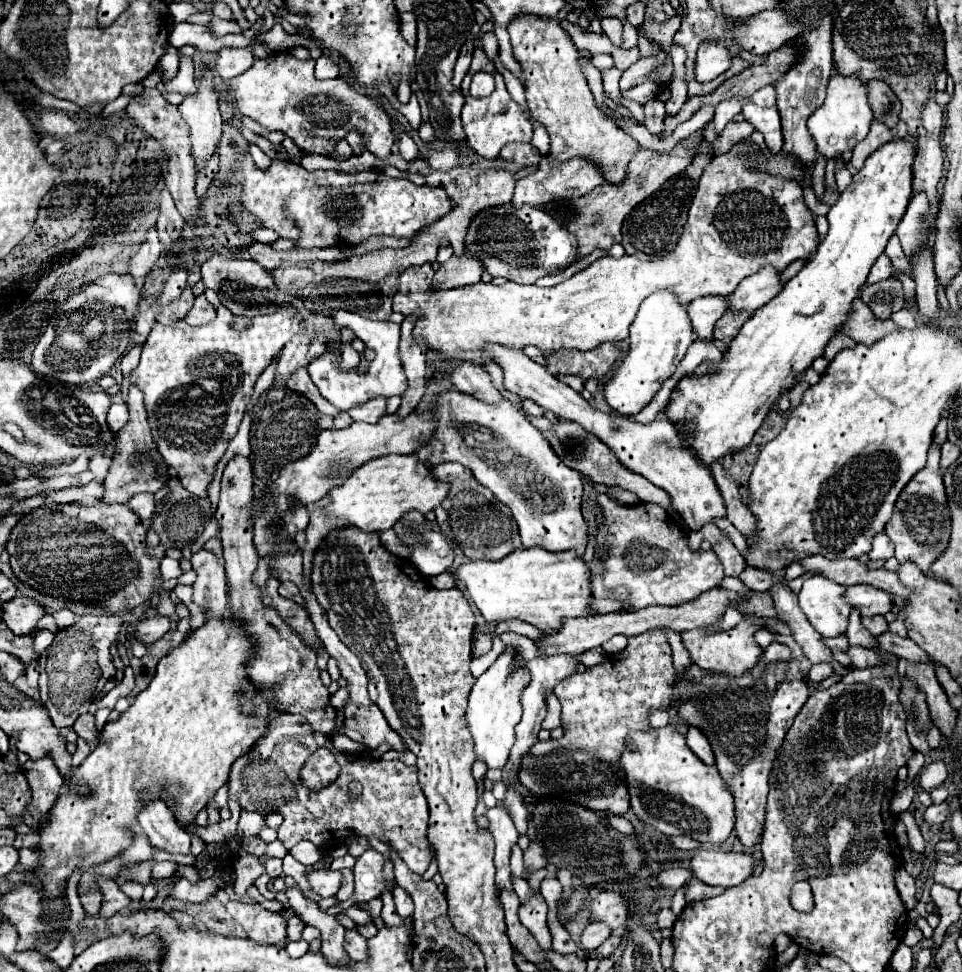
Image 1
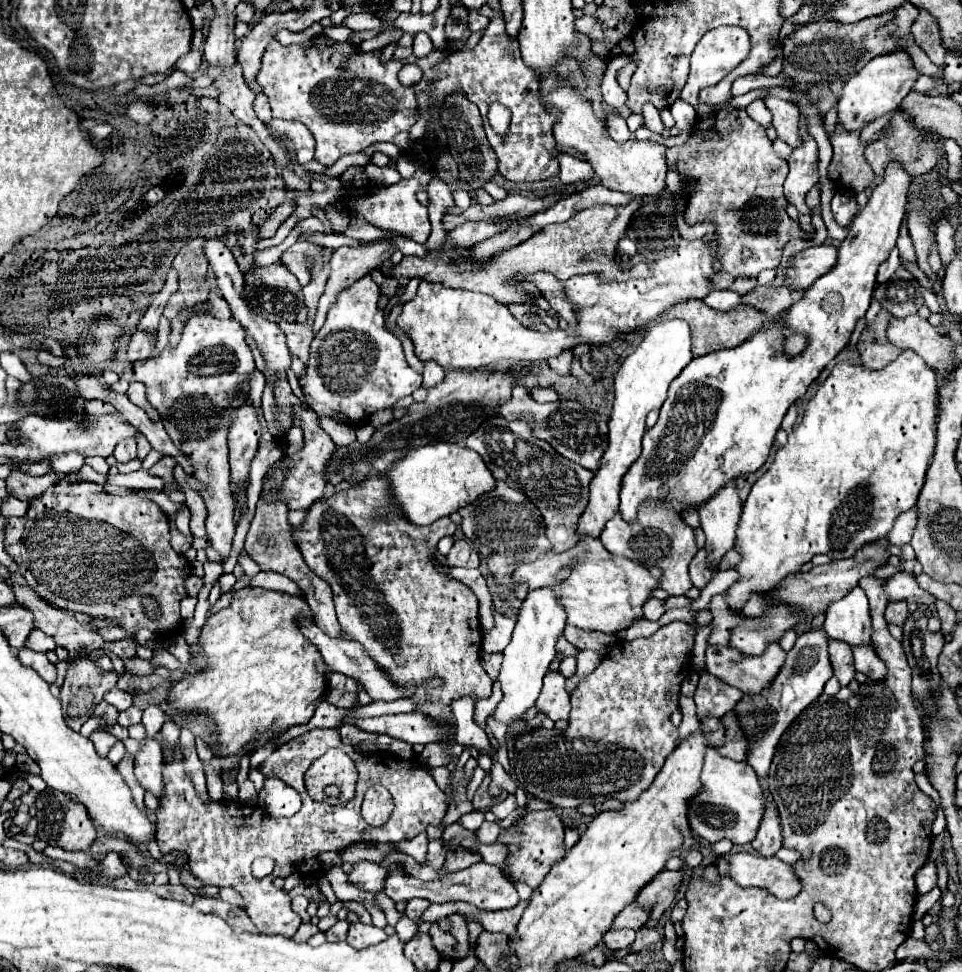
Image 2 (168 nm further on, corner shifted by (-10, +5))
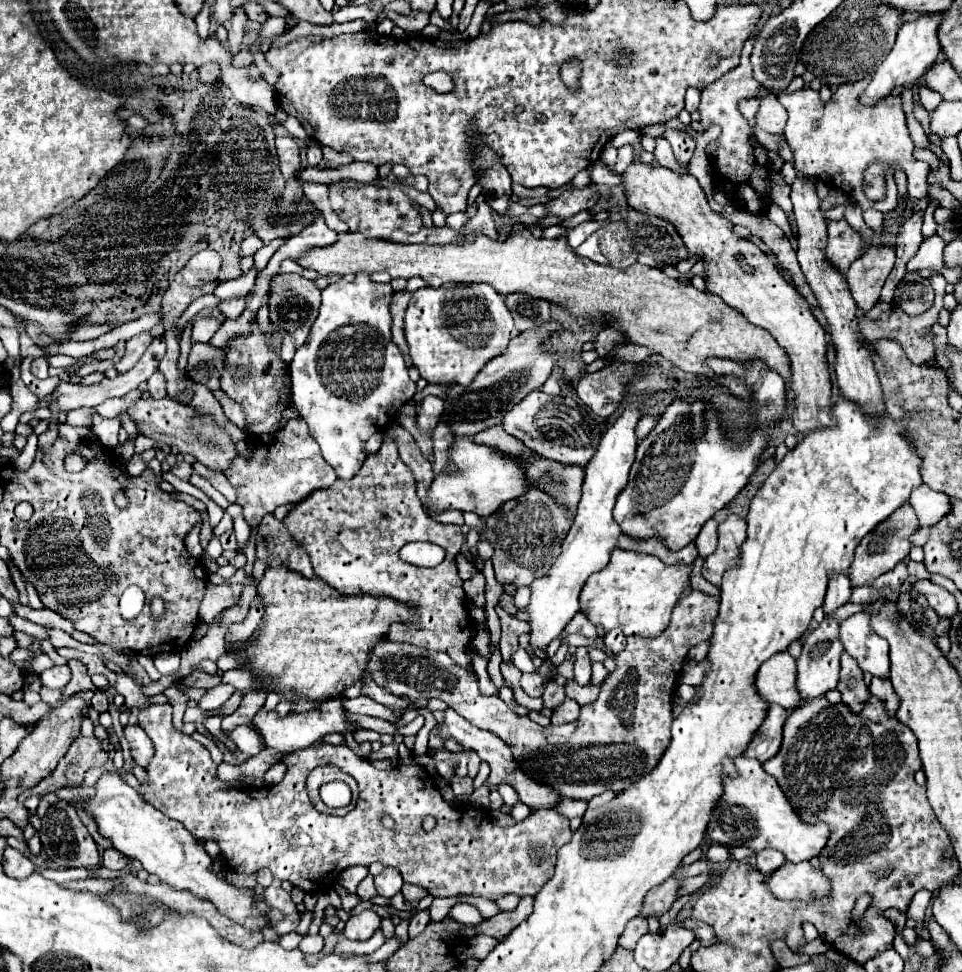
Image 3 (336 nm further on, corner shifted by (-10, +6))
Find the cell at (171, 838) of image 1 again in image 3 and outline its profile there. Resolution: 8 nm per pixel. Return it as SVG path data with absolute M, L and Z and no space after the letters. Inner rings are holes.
M128 724L128 726L124 728L124 734L126 734L126 740L128 740L128 744L130 744L134 762L136 762L138 766L146 768L146 766L150 764L152 756L154 756L154 744L152 744L152 740L148 738L148 734L146 734L138 724L134 724L134 726Z

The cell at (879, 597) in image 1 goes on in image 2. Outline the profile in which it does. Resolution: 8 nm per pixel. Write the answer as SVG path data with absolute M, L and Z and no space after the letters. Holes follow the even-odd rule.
M904 571L890 577L888 583L884 585L884 591L888 593L890 601L904 599L908 603L926 603L926 605L932 605L936 601L934 595L930 595L928 591L918 587L914 573L904 573Z

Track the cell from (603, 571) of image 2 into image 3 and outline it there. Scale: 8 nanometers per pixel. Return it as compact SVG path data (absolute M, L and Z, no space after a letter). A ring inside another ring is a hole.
M614 548L608 566L594 572L586 580L580 592L580 612L594 626L602 626L606 632L620 628L626 636L656 636L668 626L672 606L678 602L682 590L690 584L690 572L692 566L668 566L656 556L642 556Z

